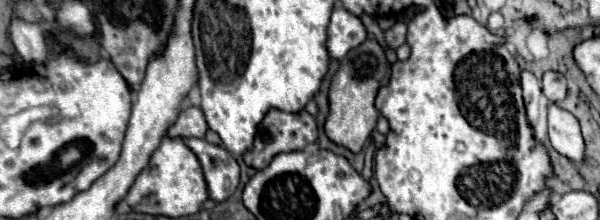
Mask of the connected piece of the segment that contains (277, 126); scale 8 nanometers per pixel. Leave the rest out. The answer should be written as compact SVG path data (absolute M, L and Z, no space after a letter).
M269 110L263 118L263 122L259 124L259 130L257 130L257 136L255 136L255 144L253 144L253 150L249 150L243 160L245 164L261 170L265 168L277 154L281 152L295 152L295 150L303 150L305 146L313 144L317 140L317 122L315 118L301 110L301 112L293 112L293 114L287 114L287 112L281 112L281 110Z

